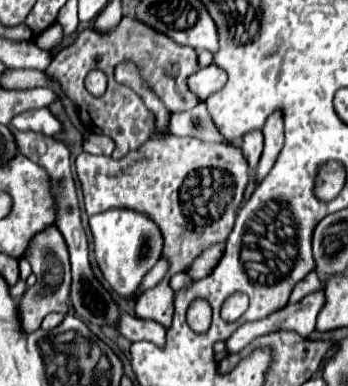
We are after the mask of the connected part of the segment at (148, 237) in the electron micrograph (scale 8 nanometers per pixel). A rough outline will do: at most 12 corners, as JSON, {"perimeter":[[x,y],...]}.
{"perimeter":[[133,210],[89,218],[111,288],[133,298],[161,254],[155,222]]}

